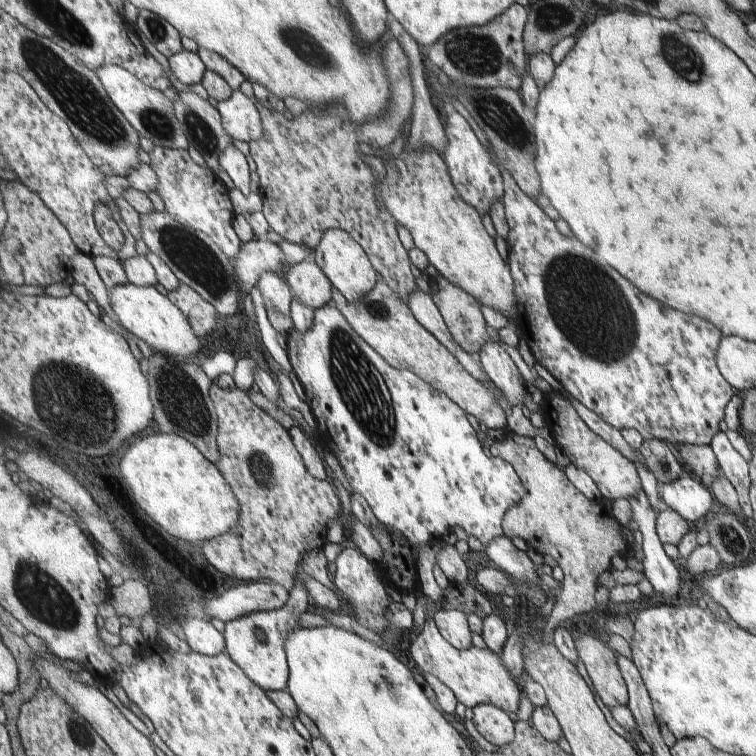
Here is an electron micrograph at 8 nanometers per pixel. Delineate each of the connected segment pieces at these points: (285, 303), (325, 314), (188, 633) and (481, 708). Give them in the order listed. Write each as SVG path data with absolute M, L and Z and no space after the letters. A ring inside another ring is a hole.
M264 272L260 274L257 282L257 292L260 292L263 300L266 299L281 314L292 316L292 292L285 275L276 272Z
M327 304L314 310L314 313L313 326L307 332L299 332L295 329L288 335L287 355L292 365L292 373L304 396L304 400L312 409L317 420L316 424L320 436L326 441L332 454L338 459L352 490L366 499L379 522L385 524L385 526L390 526L393 530L399 530L403 536L407 536L407 540L410 540L413 546L441 542L442 536L446 536L449 531L462 536L465 534L475 536L484 549L491 542L495 542L497 538L505 536L505 516L507 516L509 510L519 506L519 502L525 498L525 494L529 494L525 482L517 474L516 467L505 459L487 456L483 452L483 446L481 446L481 442L477 437L478 425L471 419L468 411L463 410L452 398L449 398L448 394L437 390L436 387L425 382L425 379L417 376L412 370L391 366L365 338L361 338L361 334L357 334L357 330L353 328L352 323L345 318L345 314L339 308Z
M184 617L180 624L191 650L205 656L217 656L227 652L224 633L219 632L210 620Z
M480 704L472 712L477 733L498 747L509 746L516 737L516 722L501 707Z

